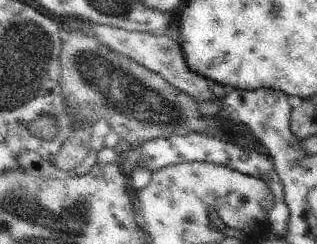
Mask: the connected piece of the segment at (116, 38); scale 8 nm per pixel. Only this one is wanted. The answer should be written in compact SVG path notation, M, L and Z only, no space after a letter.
M94 24L95 37L100 39L106 46L114 49L120 54L129 56L132 60L139 62L153 73L163 76L170 84L176 88L187 92L192 98L199 102L208 102L216 98L210 90L210 79L204 78L190 70L186 64L185 56L179 42L172 40L172 38L163 34L139 33L136 31L125 31L124 29L117 29L108 25Z

